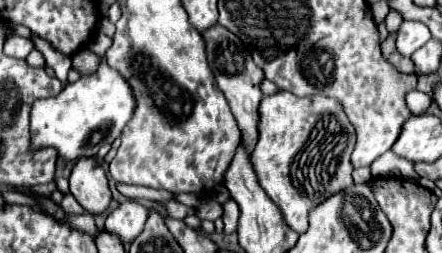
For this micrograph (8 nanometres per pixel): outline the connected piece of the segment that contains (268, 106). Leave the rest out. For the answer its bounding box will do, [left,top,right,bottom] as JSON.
[252,92,356,234]

